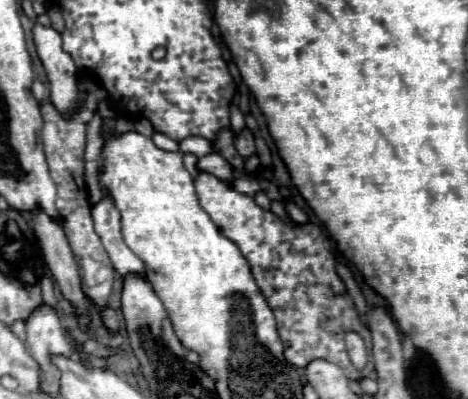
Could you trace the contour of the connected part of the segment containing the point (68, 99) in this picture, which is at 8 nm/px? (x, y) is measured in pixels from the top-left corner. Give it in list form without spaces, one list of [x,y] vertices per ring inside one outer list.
[[[35,25],[33,39],[37,45],[37,55],[45,67],[51,85],[51,103],[69,115],[77,107],[77,65],[69,53],[63,51],[61,33],[53,27]]]

